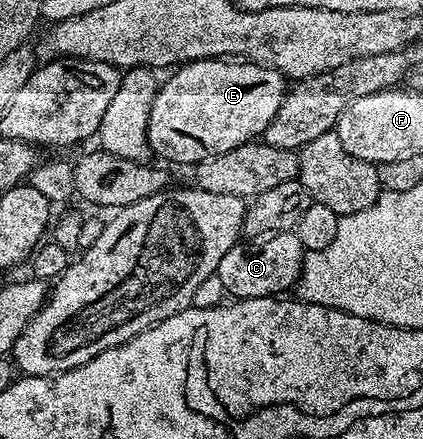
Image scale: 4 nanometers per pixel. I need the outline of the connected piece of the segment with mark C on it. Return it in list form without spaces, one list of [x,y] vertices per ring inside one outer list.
[[[292,230],[289,232],[272,232],[258,242],[240,242],[235,244],[221,258],[215,275],[221,278],[221,286],[228,297],[237,300],[278,297],[286,288],[294,289],[303,270],[305,249],[301,238]]]

